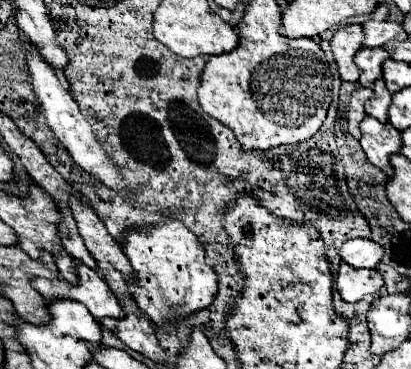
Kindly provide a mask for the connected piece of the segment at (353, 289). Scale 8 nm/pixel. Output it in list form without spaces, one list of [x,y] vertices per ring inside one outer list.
[[[346,262],[340,264],[336,288],[344,302],[358,302],[368,294],[376,294],[382,286],[384,280],[376,270],[368,270],[368,268],[352,270]]]

